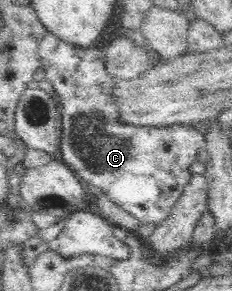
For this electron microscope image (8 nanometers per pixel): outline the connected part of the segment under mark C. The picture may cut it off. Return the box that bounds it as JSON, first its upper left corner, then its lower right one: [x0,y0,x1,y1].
[36,32,208,226]

